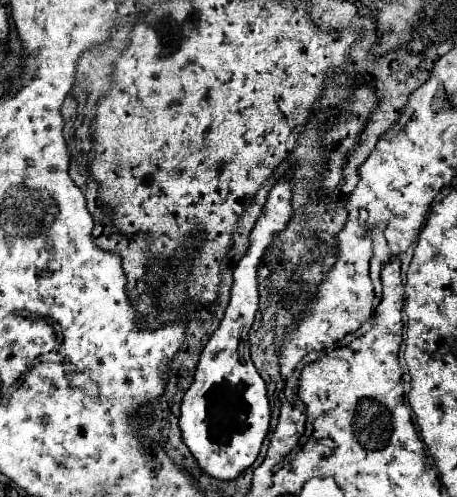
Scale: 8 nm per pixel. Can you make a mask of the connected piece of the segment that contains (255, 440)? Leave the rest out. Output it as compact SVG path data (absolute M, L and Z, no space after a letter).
M281 179L269 193L263 215L251 231L251 247L247 255L239 261L233 277L231 301L219 329L211 335L205 345L195 379L181 401L179 427L183 443L189 447L191 455L197 459L203 473L221 481L237 479L259 455L261 443L269 431L269 401L265 381L257 373L251 355L247 333L257 313L257 265L267 245L271 245L273 235L283 231L291 217L291 187Z

